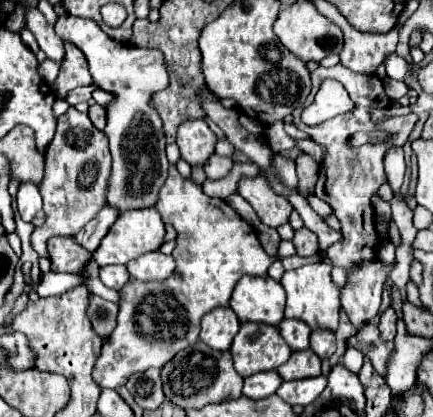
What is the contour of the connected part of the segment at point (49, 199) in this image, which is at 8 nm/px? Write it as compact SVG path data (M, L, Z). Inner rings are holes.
M70 108L64 116L58 118L56 136L50 142L50 148L46 148L44 160L44 178L38 188L44 198L46 222L34 230L32 246L42 258L48 258L46 244L52 236L74 236L106 204L112 156L108 150L106 134L92 126L86 112Z

